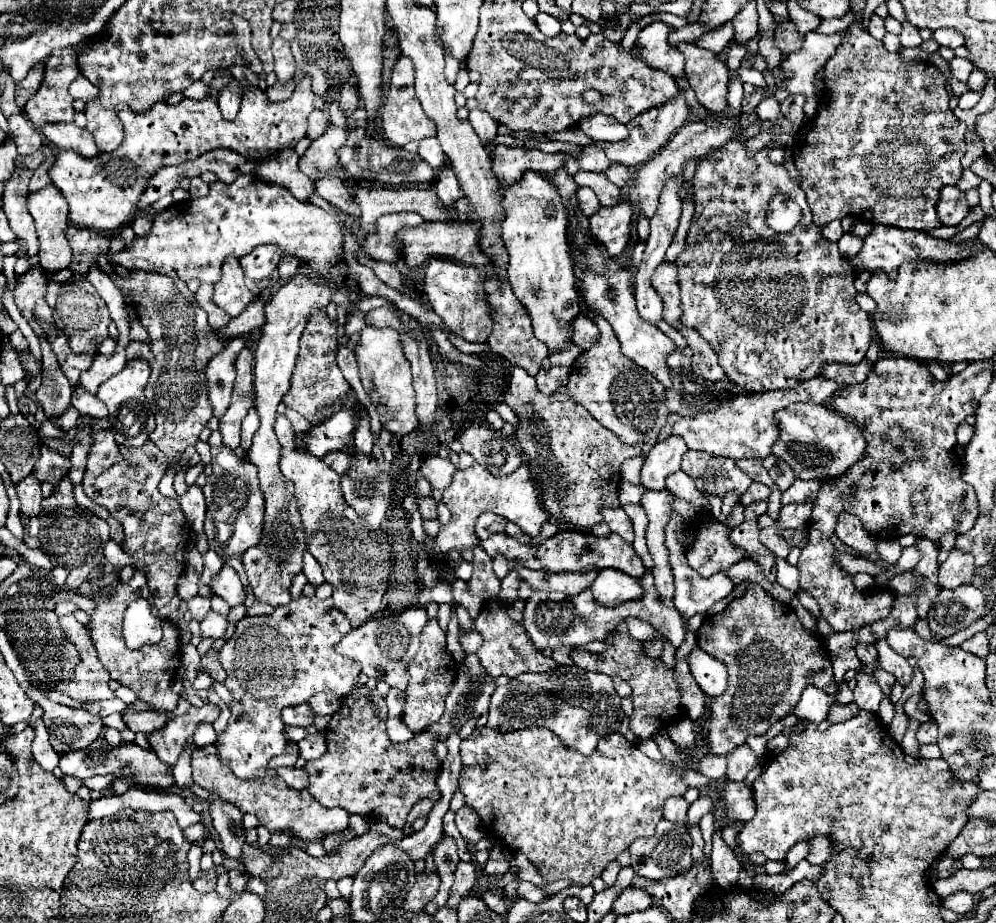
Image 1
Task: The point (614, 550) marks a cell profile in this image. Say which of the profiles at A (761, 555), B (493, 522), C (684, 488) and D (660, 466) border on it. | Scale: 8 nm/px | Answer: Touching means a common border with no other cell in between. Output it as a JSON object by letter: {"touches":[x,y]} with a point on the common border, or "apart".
{"A":"apart","B":{"touches":[491,535]},"C":"apart","D":"apart"}

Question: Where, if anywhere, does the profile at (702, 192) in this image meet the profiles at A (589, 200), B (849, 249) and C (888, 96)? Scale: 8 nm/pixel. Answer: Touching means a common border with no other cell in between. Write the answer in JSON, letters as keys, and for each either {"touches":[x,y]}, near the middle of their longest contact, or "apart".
{"A":"apart","B":{"touches":[842,253]},"C":{"touches":[809,206]}}

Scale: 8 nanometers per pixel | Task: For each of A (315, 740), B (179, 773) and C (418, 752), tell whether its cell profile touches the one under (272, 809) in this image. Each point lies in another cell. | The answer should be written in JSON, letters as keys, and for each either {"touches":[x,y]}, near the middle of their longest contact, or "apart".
{"A":"apart","B":{"touches":[191,766]},"C":{"touches":[324,805]}}

